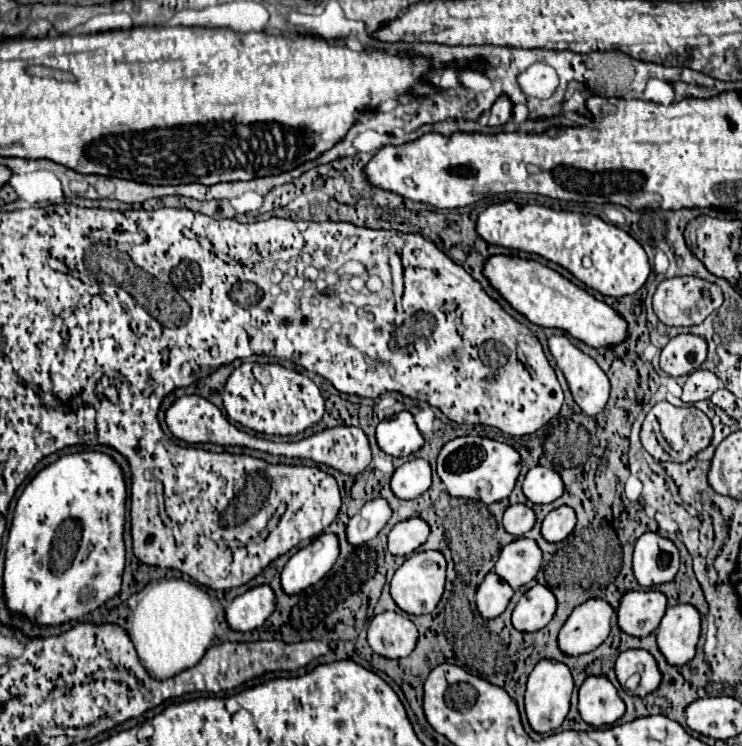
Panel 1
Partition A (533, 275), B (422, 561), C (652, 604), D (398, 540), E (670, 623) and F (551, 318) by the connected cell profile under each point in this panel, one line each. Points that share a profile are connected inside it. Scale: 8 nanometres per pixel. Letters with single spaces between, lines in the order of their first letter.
A F
B
C
D
E

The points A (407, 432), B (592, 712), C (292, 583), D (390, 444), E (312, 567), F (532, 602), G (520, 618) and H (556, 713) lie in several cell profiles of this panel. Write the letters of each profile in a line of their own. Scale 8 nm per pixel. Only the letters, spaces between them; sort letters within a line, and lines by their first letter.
A D
B
C E
F G
H

